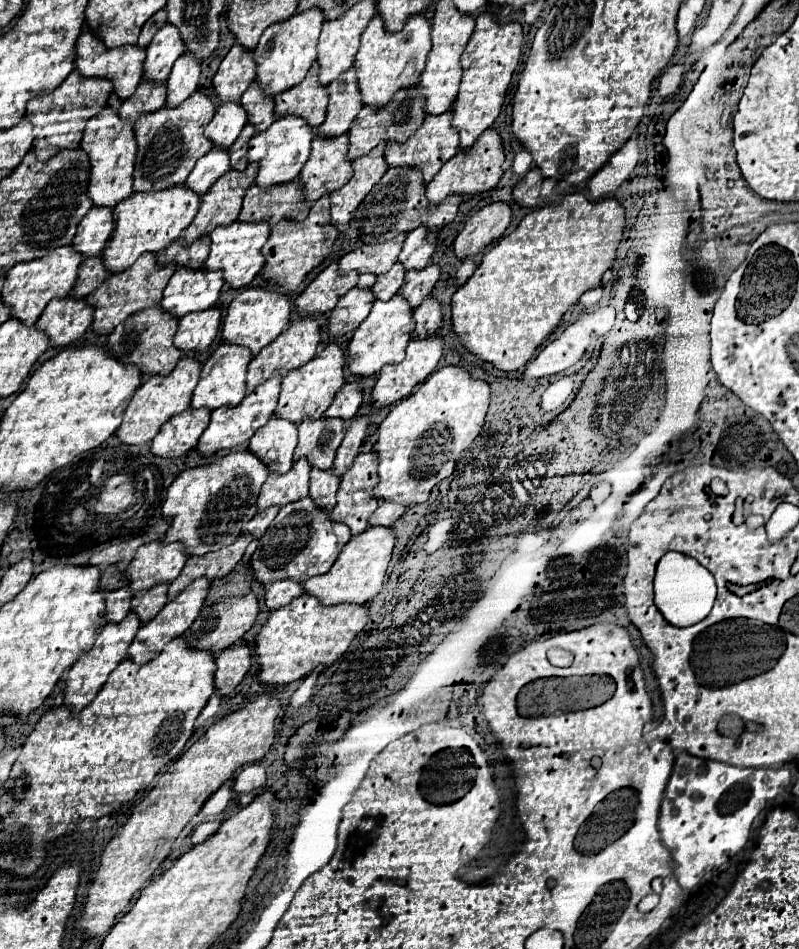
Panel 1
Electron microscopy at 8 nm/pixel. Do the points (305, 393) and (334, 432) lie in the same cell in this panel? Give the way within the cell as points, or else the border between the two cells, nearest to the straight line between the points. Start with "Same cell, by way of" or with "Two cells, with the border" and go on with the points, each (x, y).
Two cells, with the border (298, 425), (300, 425), (300, 422), (302, 422), (302, 420), (305, 417), (315, 419), (323, 417)

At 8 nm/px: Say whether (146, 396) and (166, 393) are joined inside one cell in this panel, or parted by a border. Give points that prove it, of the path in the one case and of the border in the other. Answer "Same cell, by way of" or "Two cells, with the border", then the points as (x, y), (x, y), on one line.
Same cell, by way of (146, 391)

